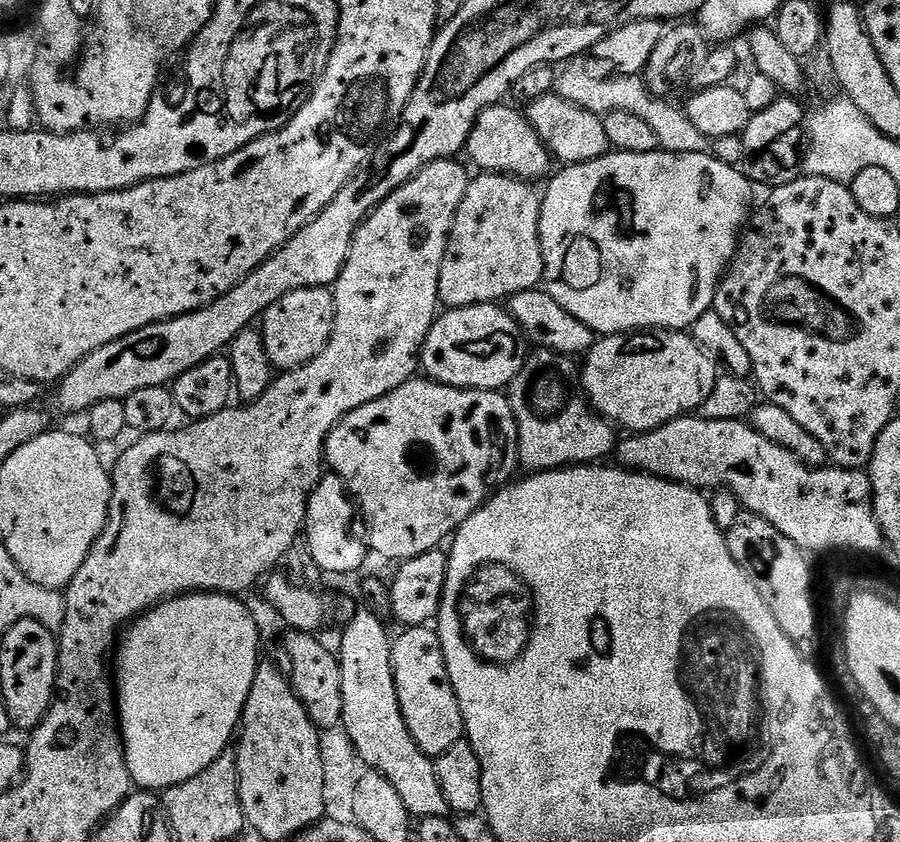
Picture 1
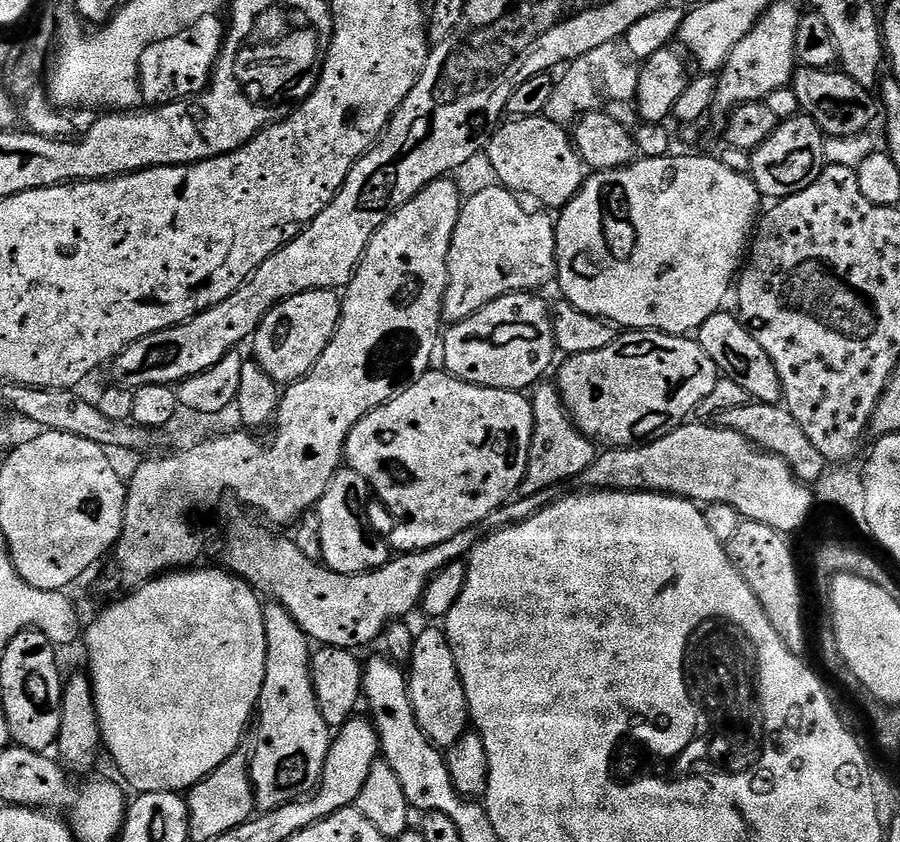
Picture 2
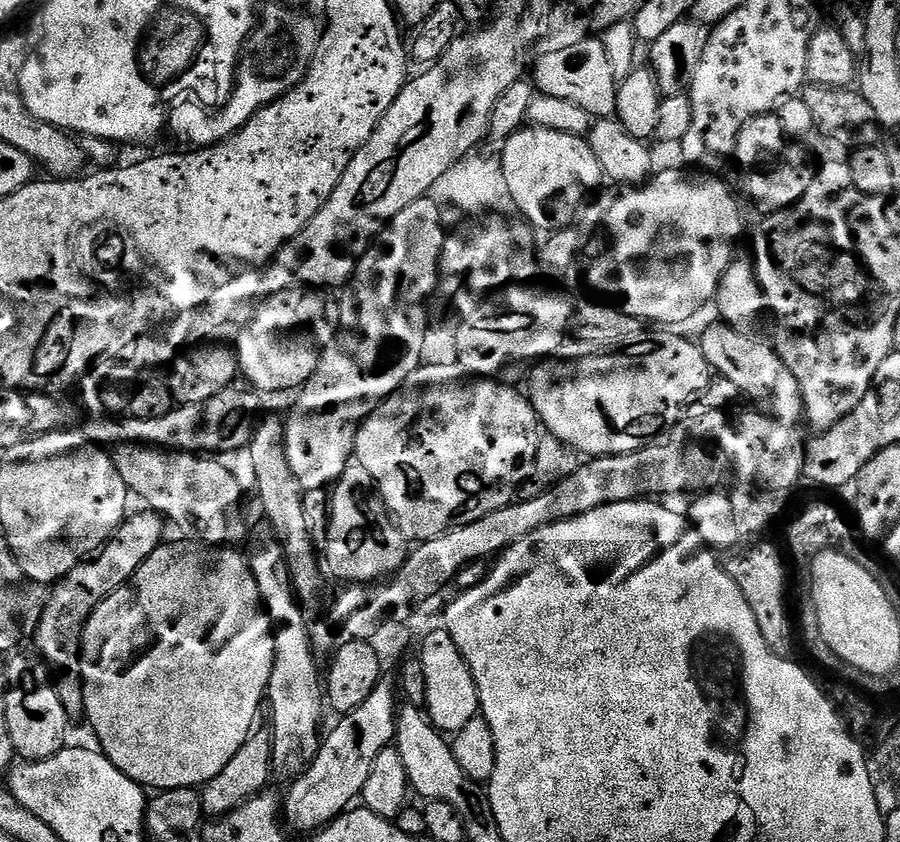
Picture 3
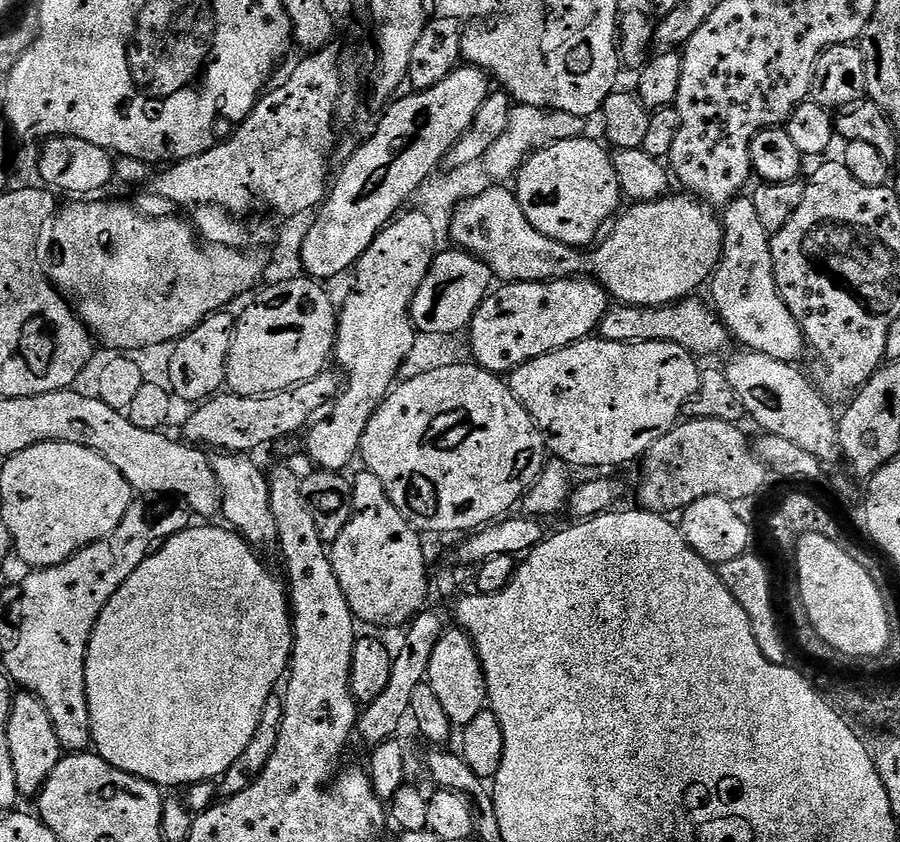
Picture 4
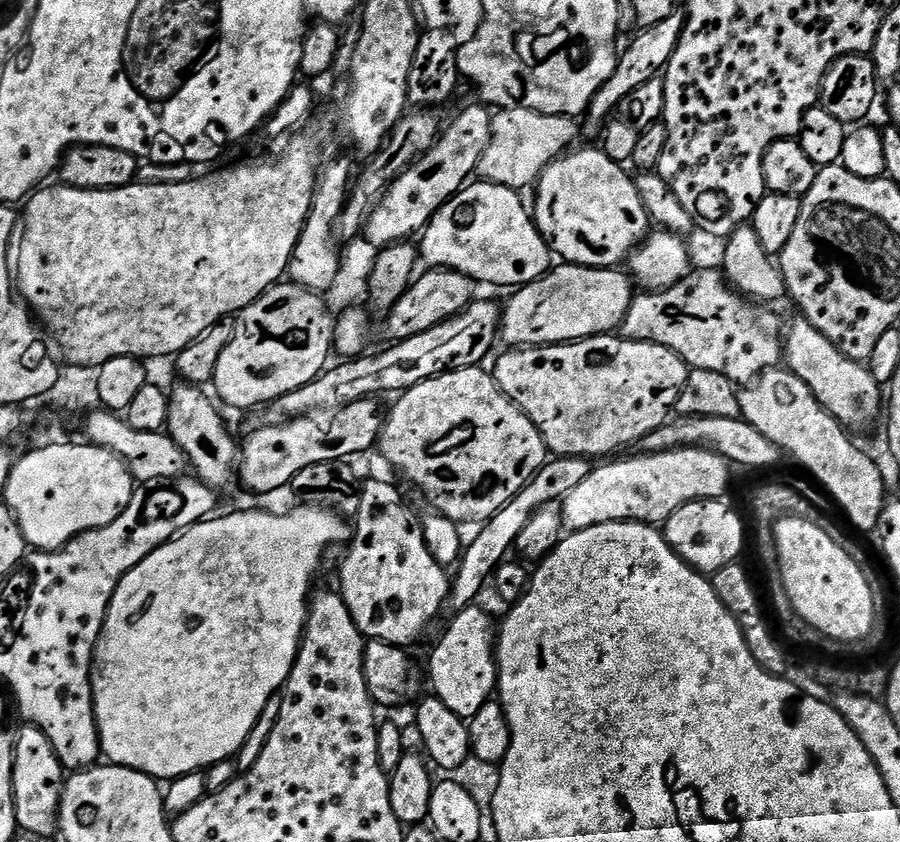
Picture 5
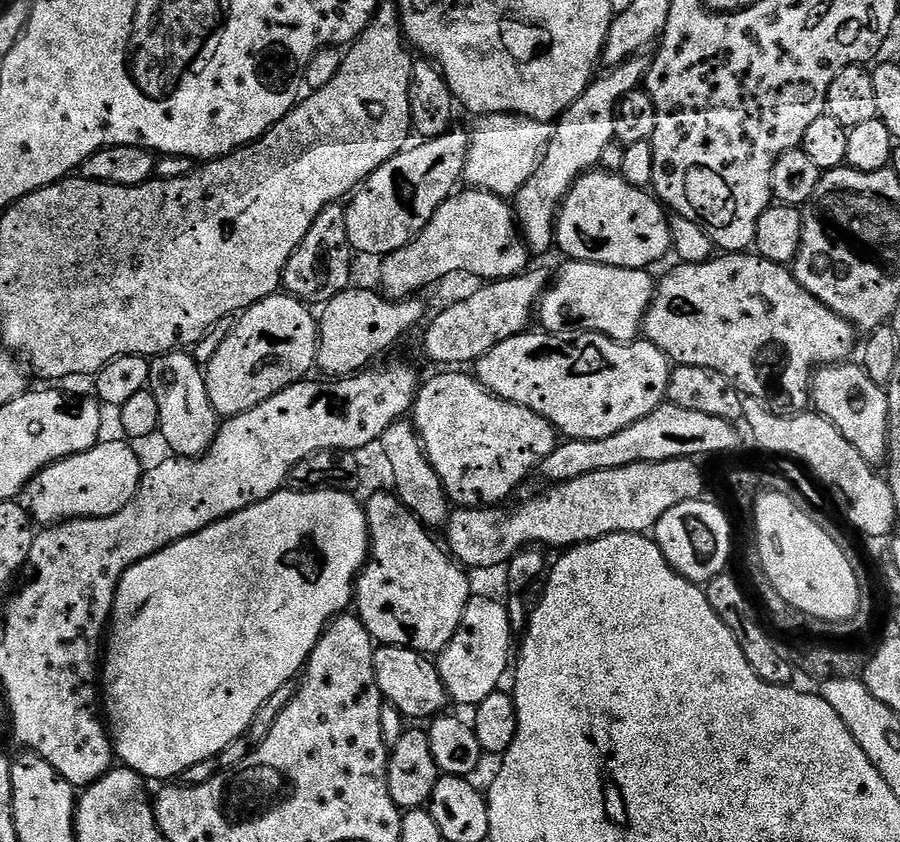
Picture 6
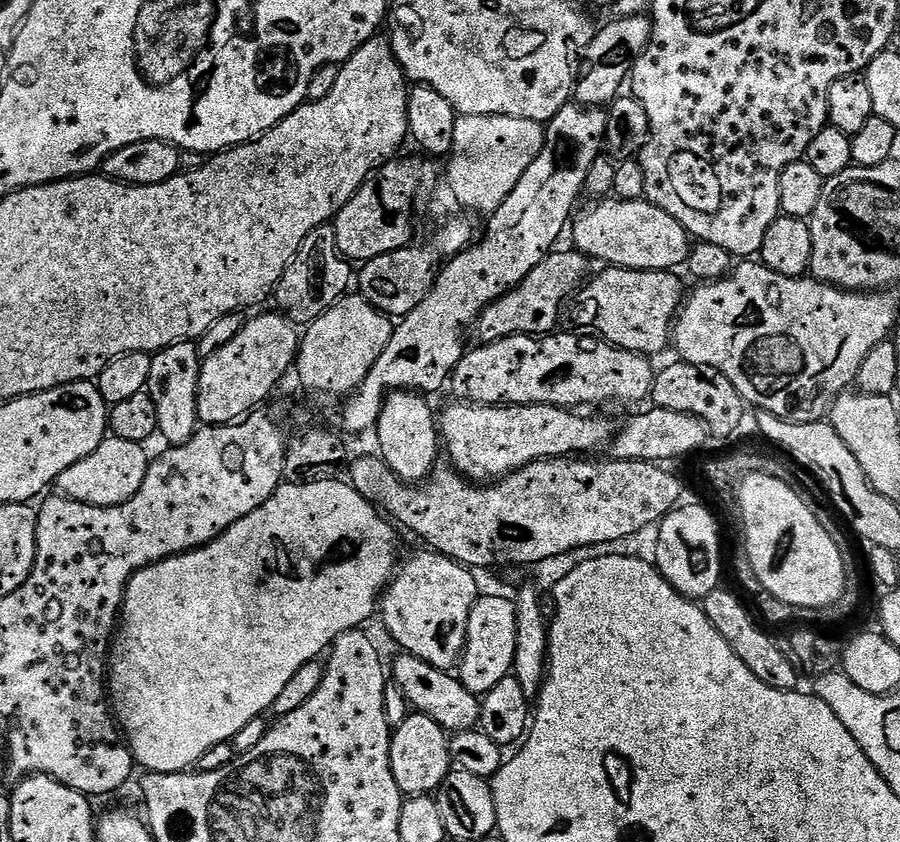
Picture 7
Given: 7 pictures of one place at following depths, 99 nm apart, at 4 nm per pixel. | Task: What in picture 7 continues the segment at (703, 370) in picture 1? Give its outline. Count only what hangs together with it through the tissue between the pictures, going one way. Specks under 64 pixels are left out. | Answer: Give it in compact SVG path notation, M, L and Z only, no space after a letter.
M549 334L546 336L511 336L505 340L499 340L493 344L480 344L476 349L465 351L464 357L458 362L455 372L452 373L450 388L457 392L459 399L474 404L491 404L493 406L519 406L522 404L552 404L556 408L569 410L584 410L587 404L636 404L639 400L647 401L652 395L652 382L654 379L653 361L649 357L641 356L638 352L622 350L609 344L607 340L588 334L585 340L579 340L576 336L560 336L561 334Z

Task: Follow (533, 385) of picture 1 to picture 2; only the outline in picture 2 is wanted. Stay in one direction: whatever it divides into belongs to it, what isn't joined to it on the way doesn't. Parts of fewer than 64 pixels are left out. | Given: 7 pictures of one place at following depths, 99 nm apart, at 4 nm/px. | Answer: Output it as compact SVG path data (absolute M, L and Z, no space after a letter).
M540 382L531 389L532 437L526 462L526 474L522 478L518 492L524 498L539 497L539 492L564 484L567 480L583 477L584 472L595 462L598 455L597 441L581 432L568 415L560 389L555 383Z

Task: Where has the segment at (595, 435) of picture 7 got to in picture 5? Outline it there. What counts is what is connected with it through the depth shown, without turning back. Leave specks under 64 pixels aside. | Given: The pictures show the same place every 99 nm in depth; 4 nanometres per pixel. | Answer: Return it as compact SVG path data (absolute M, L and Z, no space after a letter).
M477 366L444 372L399 393L400 401L389 416L387 413L378 441L378 452L384 455L385 462L397 468L418 491L424 492L445 521L460 526L480 526L498 514L550 456L534 422L499 388L491 371L484 370Z

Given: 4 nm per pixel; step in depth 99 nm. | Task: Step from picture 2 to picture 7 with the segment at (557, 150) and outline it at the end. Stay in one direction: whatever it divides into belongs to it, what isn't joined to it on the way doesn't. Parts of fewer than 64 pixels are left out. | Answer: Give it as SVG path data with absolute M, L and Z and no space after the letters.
M604 198L593 204L596 205L589 212L582 213L581 211L571 225L570 236L572 232L572 240L576 243L573 244L575 251L587 256L593 262L601 260L601 265L627 268L629 272L671 272L683 269L687 265L688 257L692 255L694 247L693 241L688 231L674 218L670 218L666 210L654 206L646 198L639 200Z

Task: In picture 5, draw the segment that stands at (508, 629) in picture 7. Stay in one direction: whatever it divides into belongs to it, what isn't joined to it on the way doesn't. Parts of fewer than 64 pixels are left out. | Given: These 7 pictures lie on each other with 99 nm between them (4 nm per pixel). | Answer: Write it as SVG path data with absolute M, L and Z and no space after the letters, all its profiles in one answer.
M473 606L462 610L447 621L448 629L440 636L436 649L432 652L432 661L428 672L432 675L431 691L464 722L472 719L482 706L493 699L497 691L496 682L496 637L494 620Z

